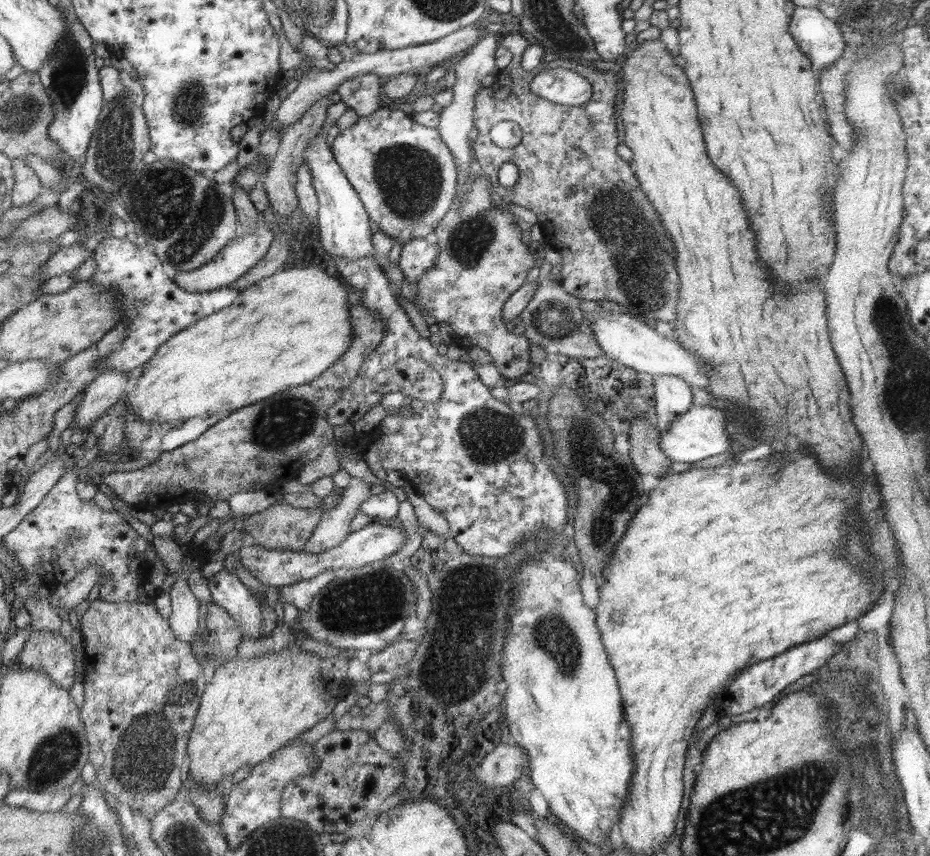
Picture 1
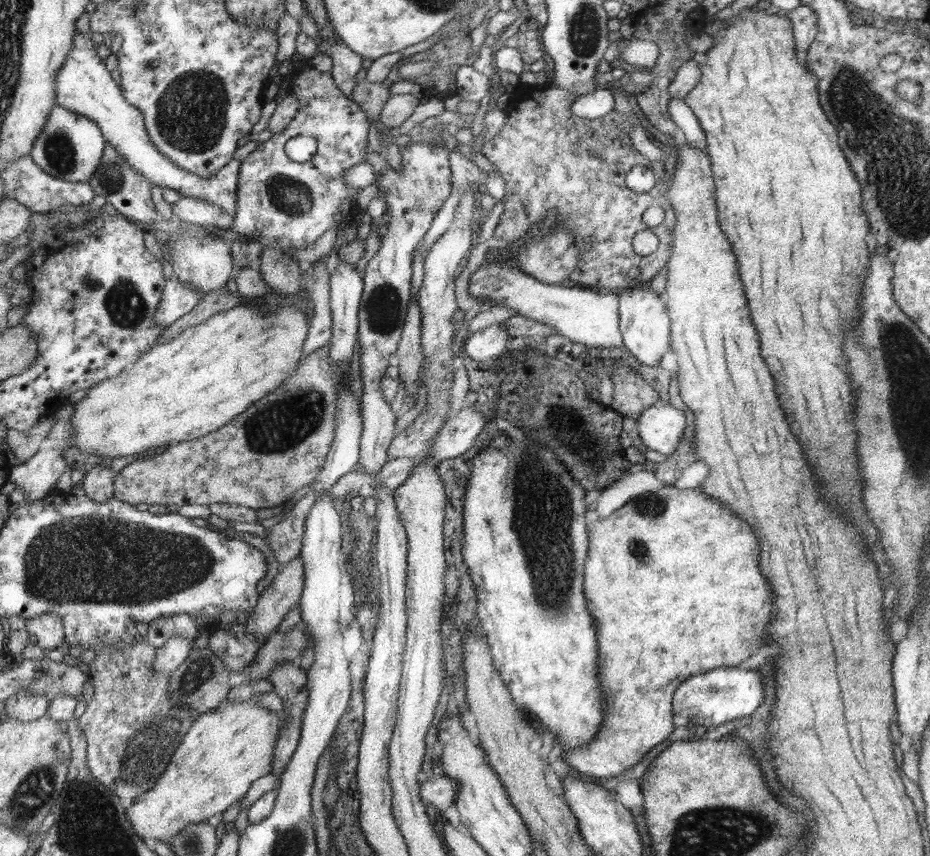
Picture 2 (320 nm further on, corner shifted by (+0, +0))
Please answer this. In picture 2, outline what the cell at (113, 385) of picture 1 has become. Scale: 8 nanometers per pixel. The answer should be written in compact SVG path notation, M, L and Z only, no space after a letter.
M68 403L54 416L54 426L50 429L50 433L46 436L46 442L43 447L34 456L27 461L14 465L10 470L9 482L13 482L19 488L23 488L27 492L27 499L24 503L40 502L44 500L55 488L55 483L62 476L62 472L66 470L66 459L64 459L63 450L70 448L71 442L76 436L76 431L72 429L69 423L70 417L73 415L75 404Z

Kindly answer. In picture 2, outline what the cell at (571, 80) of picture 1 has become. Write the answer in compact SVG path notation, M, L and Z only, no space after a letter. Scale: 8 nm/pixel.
M597 82L588 94L578 96L571 104L571 113L578 118L596 120L614 109L614 94L609 84Z

